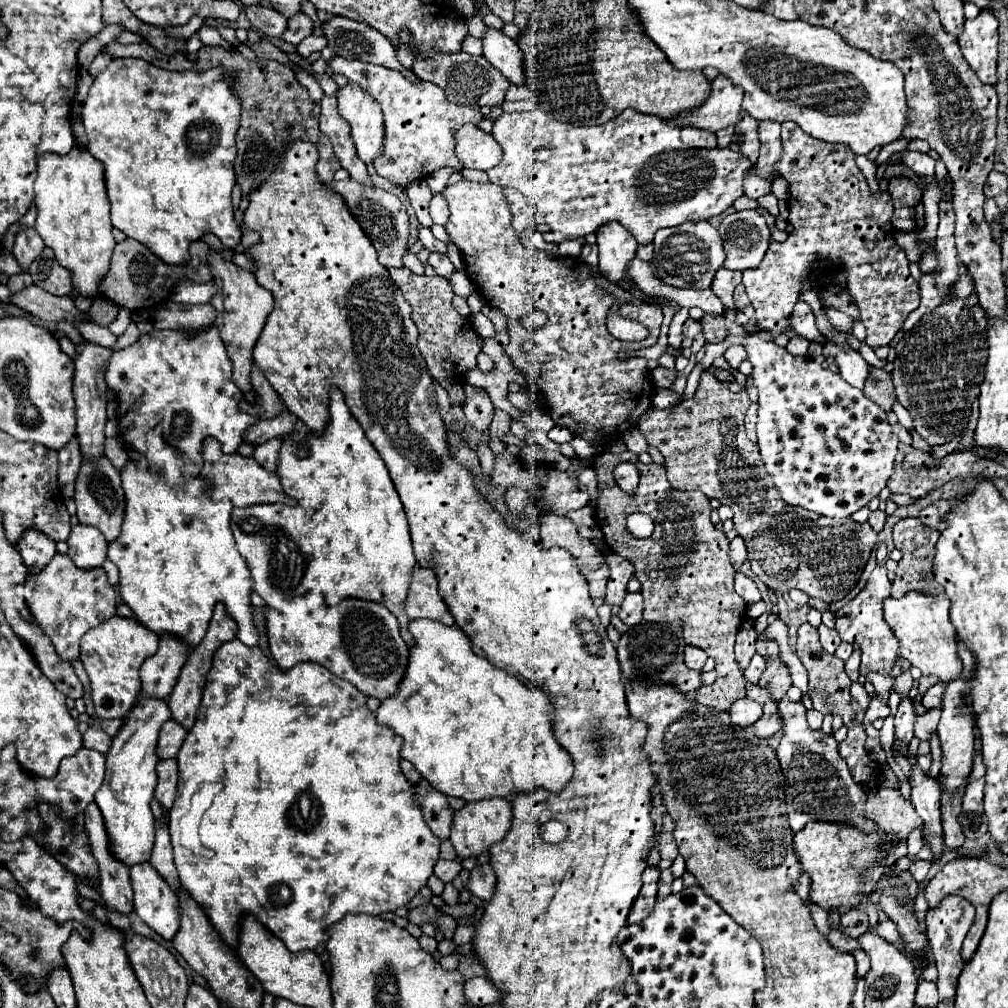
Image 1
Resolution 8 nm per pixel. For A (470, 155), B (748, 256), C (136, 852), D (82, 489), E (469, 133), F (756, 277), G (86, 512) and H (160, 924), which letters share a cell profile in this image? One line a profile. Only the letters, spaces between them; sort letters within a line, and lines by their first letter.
A E
B
C
D G
F
H

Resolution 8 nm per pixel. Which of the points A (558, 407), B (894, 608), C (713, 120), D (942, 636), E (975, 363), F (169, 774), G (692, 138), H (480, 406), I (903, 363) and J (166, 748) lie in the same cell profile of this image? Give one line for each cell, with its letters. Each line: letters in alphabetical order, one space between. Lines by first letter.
A
B D
C
E I
F
G
H
J

